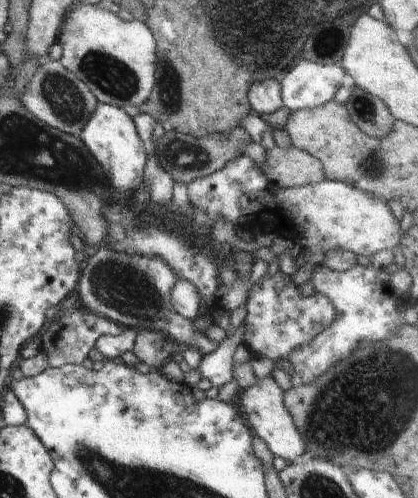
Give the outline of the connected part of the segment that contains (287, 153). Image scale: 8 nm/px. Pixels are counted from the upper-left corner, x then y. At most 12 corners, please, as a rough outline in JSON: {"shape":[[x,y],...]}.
{"shape":[[278,145],[266,152],[263,173],[279,187],[326,180],[307,152]]}

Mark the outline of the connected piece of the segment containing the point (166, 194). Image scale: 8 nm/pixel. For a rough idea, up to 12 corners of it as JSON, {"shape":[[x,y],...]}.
{"shape":[[146,150],[143,184],[150,185],[152,200],[164,204],[173,195],[172,177]]}

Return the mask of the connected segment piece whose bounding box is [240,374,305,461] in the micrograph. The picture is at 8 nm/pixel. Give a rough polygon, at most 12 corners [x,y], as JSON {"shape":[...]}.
{"shape":[[272,374],[240,396],[246,418],[274,457],[305,451],[285,392]]}

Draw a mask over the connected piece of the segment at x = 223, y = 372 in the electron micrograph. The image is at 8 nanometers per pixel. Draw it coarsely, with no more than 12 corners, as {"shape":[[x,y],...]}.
{"shape":[[243,322],[233,336],[203,355],[203,381],[220,388],[232,380],[233,356],[243,342]]}

